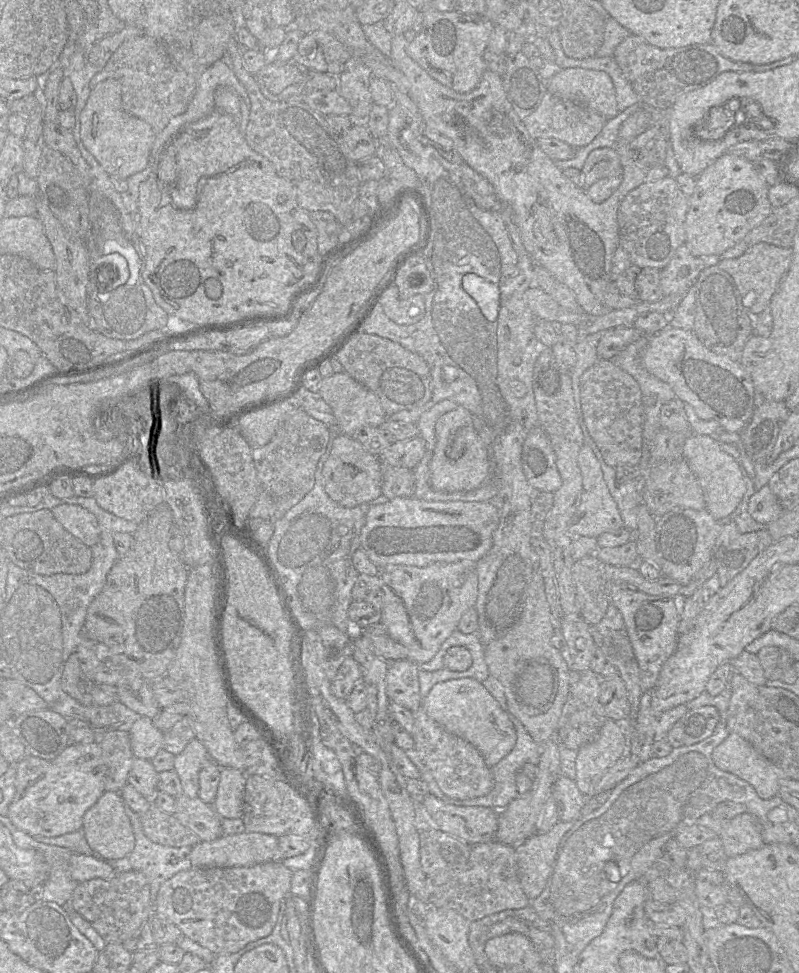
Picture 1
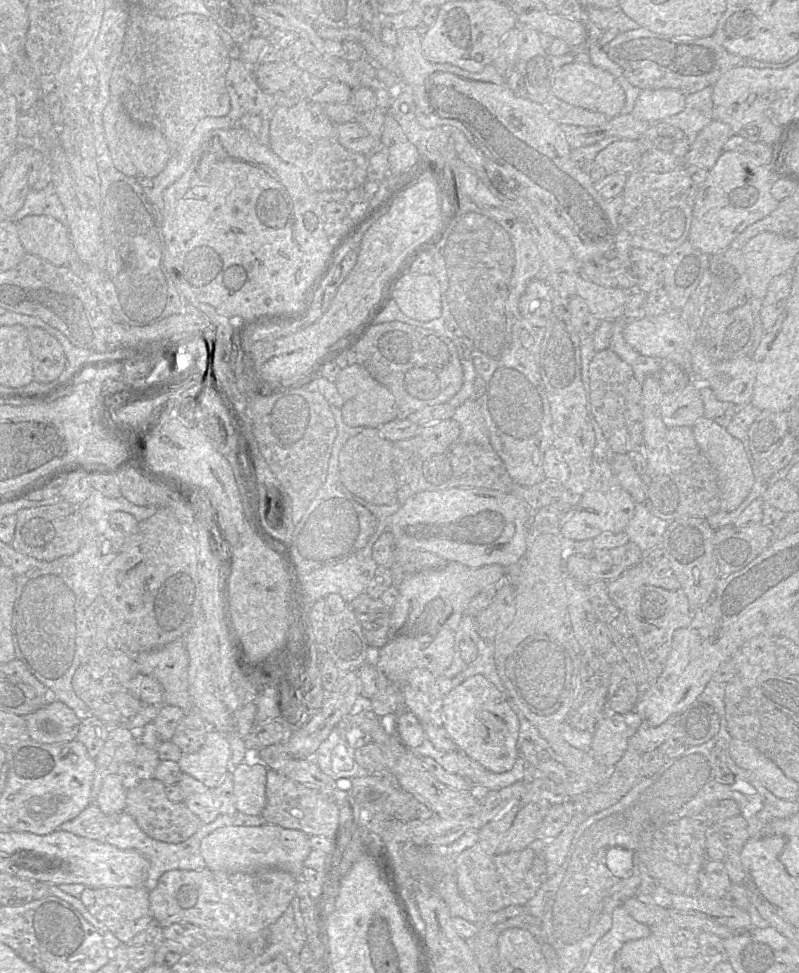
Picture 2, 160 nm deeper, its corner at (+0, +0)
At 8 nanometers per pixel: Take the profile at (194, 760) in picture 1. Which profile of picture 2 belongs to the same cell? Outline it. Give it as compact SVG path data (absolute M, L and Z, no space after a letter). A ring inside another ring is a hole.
M210 730L200 749L194 753L182 753L177 763L182 773L189 774L212 789L228 771L230 756L228 735Z

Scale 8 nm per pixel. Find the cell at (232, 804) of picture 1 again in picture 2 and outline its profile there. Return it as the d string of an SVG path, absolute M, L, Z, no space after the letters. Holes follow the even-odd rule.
M242 761L232 770L235 806L246 815L260 815L266 804L268 768L264 763L249 765Z

